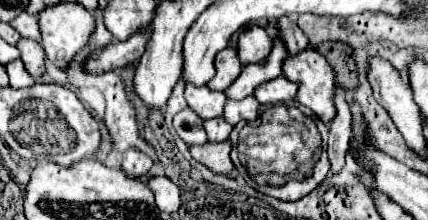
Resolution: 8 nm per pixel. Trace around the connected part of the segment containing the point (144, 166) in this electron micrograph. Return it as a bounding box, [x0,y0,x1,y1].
[123,148,153,178]

